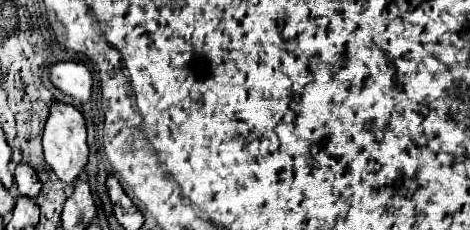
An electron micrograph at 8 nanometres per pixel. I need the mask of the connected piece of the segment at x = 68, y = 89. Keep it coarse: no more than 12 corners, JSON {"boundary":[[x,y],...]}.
{"boundary":[[57,62],[51,82],[81,104],[93,78],[81,62]]}

